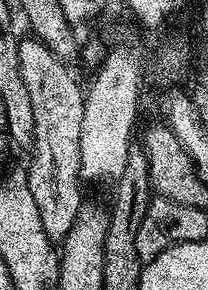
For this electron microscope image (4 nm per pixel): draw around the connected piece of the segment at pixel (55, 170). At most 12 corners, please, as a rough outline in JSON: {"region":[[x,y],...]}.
{"region":[[19,40],[32,103],[26,169],[45,233],[84,204],[85,94],[67,62]]}

